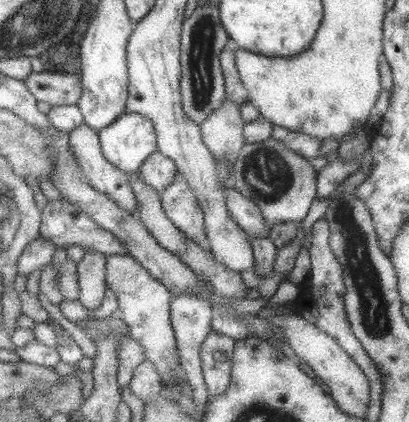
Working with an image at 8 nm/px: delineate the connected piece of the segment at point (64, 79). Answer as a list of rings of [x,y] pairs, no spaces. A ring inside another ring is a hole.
[[[32,72],[27,87],[38,102],[54,106],[77,105],[83,95],[83,82],[76,73]]]

